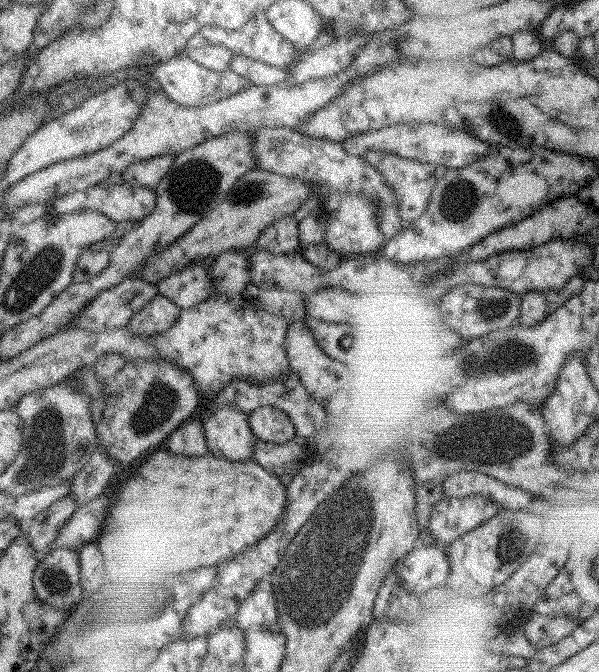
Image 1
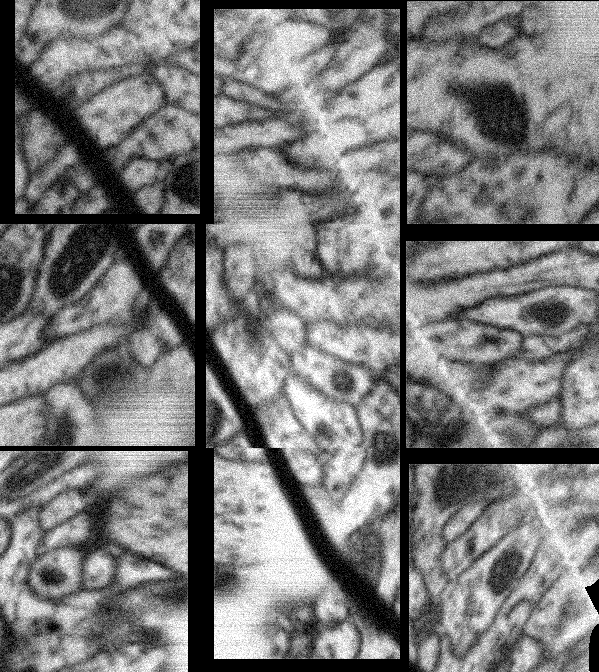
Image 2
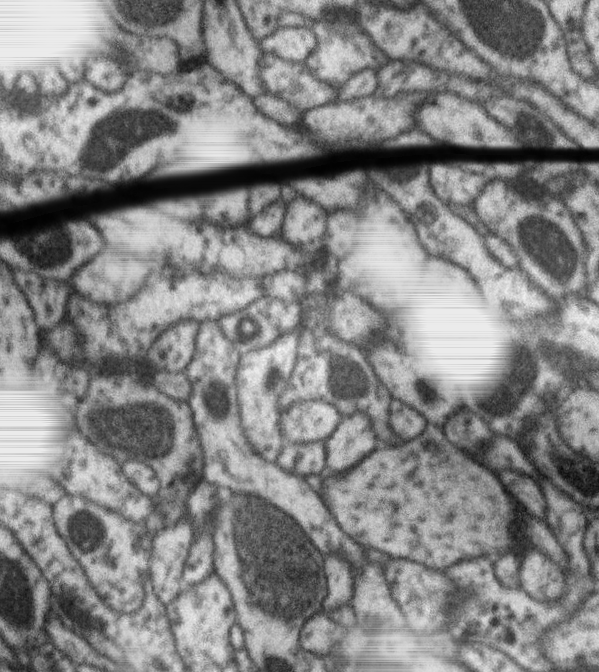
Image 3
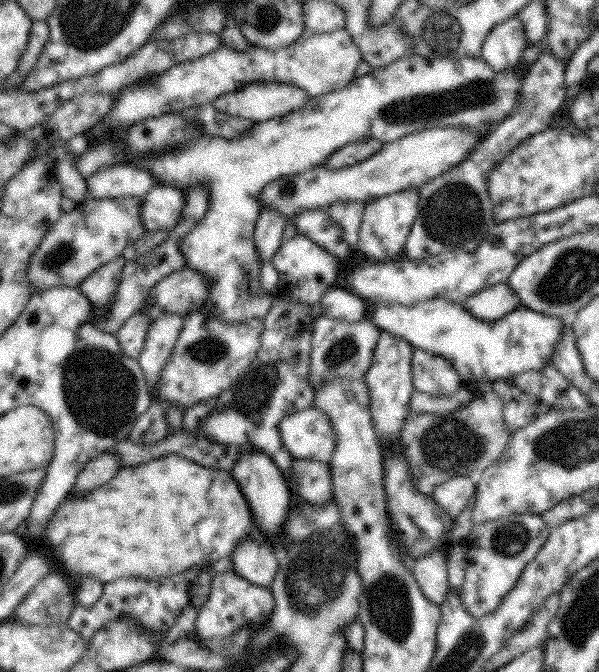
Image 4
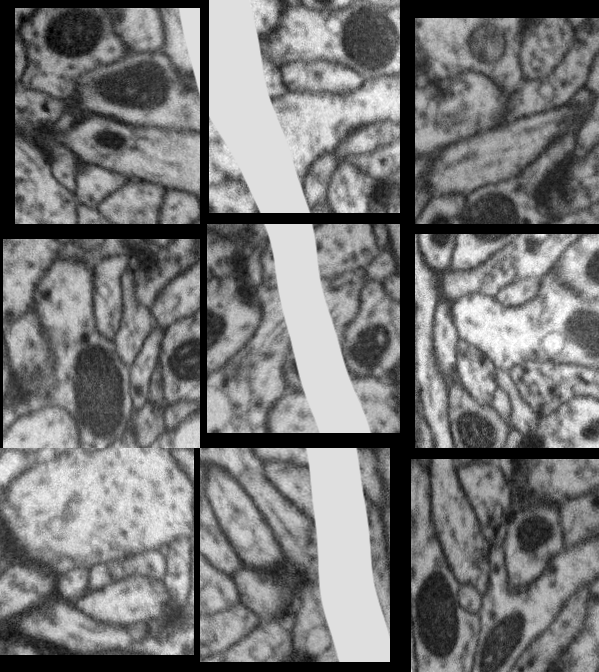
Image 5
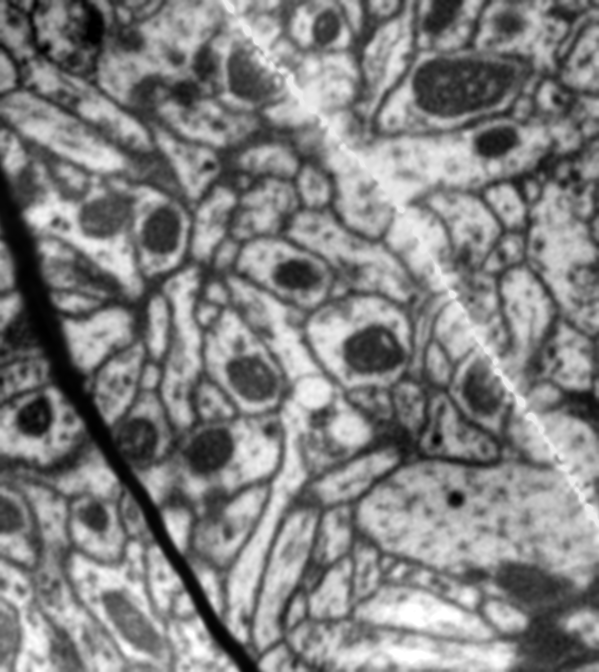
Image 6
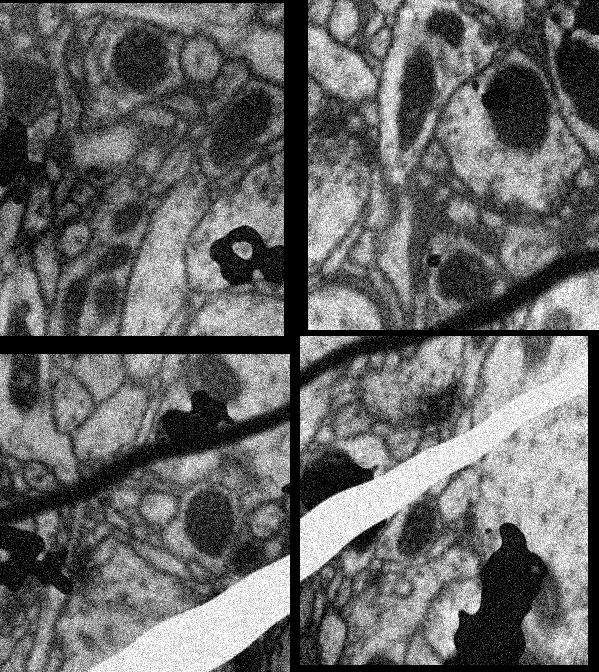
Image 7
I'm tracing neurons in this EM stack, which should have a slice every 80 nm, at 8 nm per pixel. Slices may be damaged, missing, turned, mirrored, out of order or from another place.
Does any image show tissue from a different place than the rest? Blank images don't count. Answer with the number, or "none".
7

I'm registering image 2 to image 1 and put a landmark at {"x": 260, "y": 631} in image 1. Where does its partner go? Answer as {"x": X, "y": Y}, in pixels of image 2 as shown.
{"x": 334, "y": 630}

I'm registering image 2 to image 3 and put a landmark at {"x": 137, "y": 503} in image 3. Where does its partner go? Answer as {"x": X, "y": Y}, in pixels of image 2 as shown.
{"x": 460, "y": 552}

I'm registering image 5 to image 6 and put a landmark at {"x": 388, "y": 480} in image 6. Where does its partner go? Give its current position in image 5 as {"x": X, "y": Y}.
{"x": 162, "y": 459}

